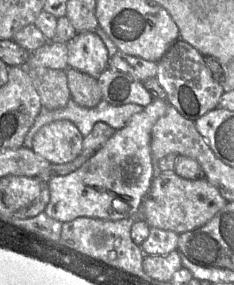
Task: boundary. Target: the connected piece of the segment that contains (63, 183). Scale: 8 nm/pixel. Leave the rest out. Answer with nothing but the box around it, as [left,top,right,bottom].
[44,100,168,223]

